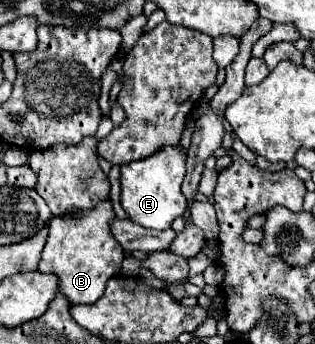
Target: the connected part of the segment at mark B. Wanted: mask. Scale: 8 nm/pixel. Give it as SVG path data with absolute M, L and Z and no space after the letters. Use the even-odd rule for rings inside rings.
M103 201L97 207L79 213L75 219L69 215L61 215L53 217L49 223L49 237L37 271L57 275L59 293L67 297L71 305L95 303L103 295L105 283L121 269L125 253L109 231L109 221L113 217L115 213L111 201Z

